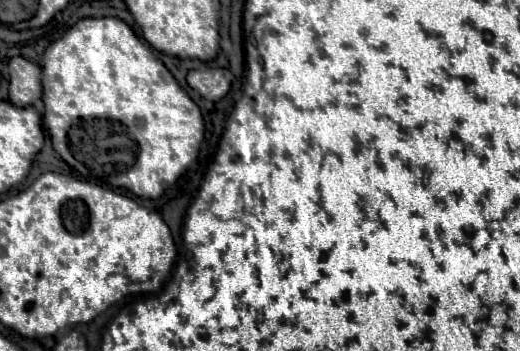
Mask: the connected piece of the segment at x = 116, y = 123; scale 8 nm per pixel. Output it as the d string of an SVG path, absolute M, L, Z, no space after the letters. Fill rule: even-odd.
M85 17L85 19L79 19L75 25L67 30L67 33L65 33L61 39L53 41L53 43L45 49L45 55L43 55L43 105L45 105L43 123L45 123L45 127L49 127L49 135L51 135L51 141L53 141L53 149L55 149L69 165L77 165L77 171L79 171L79 165L89 165L89 177L83 177L83 179L87 179L87 181L91 181L91 183L97 183L97 185L103 185L103 187L121 187L121 189L127 189L127 191L135 193L137 197L145 197L145 199L157 199L169 185L173 185L173 183L181 177L181 173L197 159L197 153L199 153L199 147L201 147L201 141L203 141L203 129L205 129L205 125L203 125L203 117L201 117L199 107L197 107L197 105L191 101L191 97L177 85L177 81L175 81L173 75L169 73L169 69L155 57L155 53L151 51L149 45L138 35L135 35L135 33L131 31L131 27L129 27L125 21L121 21L121 19L117 19L117 17L99 17L99 19L97 19L97 17Z

